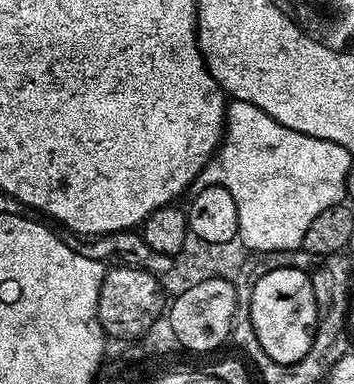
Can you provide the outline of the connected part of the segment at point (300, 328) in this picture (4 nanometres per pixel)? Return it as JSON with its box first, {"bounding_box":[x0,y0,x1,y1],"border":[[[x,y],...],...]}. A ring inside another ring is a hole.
{"bounding_box":[252,267,318,364],"border":[[[300,267],[275,268],[254,284],[252,320],[262,352],[278,364],[294,364],[308,356],[318,330],[316,290],[307,269]]]}

